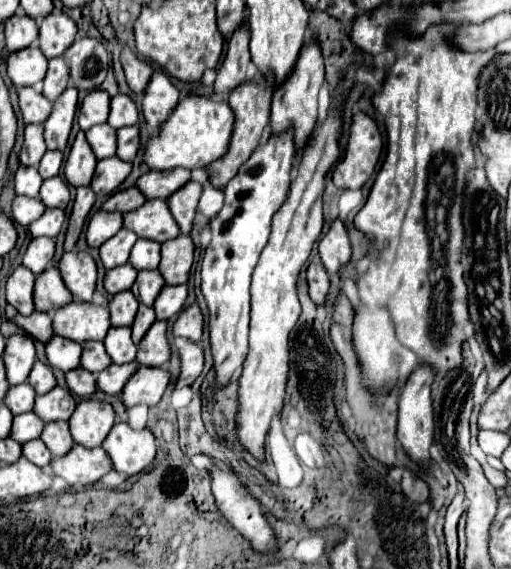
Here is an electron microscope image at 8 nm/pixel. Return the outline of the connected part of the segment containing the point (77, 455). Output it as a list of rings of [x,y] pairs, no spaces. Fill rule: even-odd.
[[[76,444],[64,458],[54,458],[50,468],[70,486],[82,488],[96,484],[104,474],[108,474],[112,470],[112,460],[104,448],[84,448]]]

